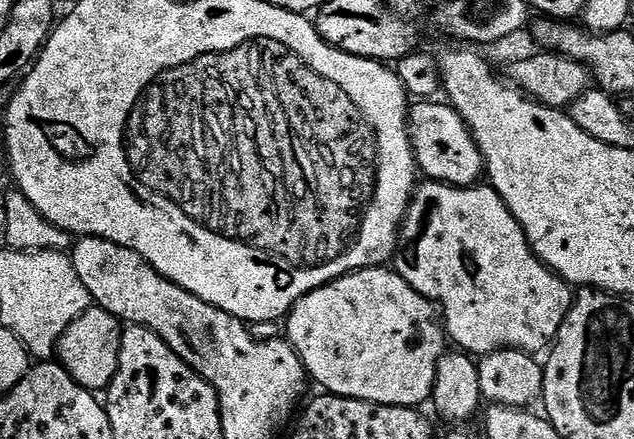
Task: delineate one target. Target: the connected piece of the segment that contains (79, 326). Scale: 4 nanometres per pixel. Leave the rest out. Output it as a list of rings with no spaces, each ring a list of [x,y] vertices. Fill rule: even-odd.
[[[91,307],[83,315],[79,315],[79,319],[72,321],[67,331],[61,335],[55,350],[56,356],[83,388],[90,391],[108,390],[119,367],[122,332],[122,322],[115,315],[100,307]]]

